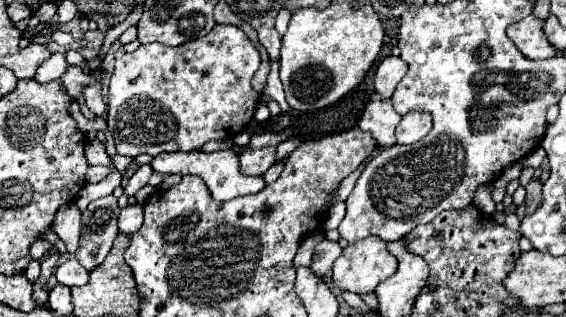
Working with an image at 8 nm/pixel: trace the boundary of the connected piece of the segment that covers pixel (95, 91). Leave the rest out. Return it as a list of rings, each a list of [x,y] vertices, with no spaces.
[[[101,83],[87,87],[87,91],[85,91],[85,105],[95,115],[103,115],[105,113],[105,103],[101,99]]]

